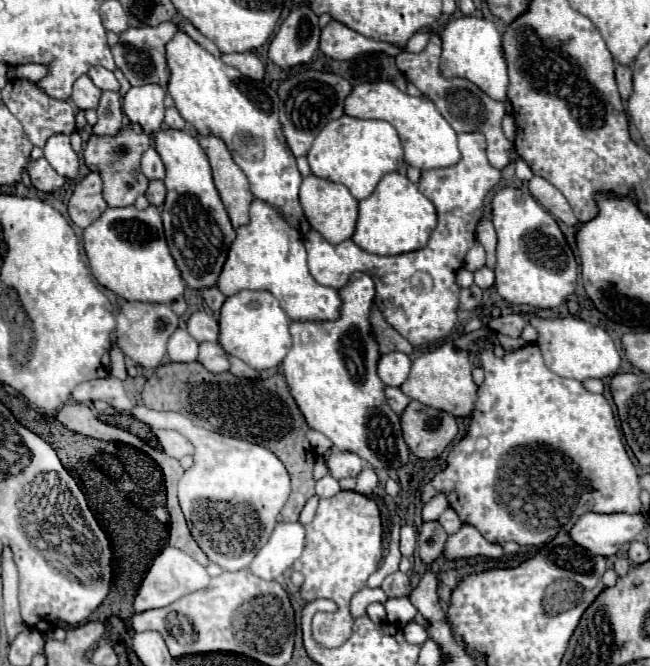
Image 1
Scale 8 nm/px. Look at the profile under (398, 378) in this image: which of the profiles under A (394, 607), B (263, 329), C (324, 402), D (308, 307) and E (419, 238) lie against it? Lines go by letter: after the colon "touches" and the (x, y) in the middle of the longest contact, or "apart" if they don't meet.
A: apart
B: apart
C: touches (377, 372)
D: apart
E: apart

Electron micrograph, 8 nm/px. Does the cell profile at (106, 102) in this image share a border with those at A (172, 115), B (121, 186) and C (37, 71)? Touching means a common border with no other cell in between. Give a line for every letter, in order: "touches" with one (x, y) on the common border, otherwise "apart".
A: apart
B: touches (108, 135)
C: apart

